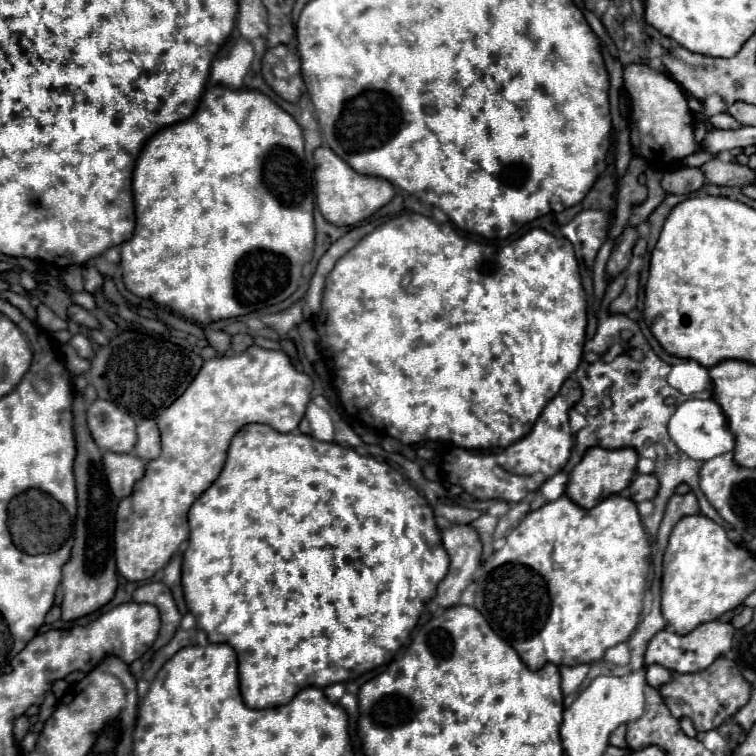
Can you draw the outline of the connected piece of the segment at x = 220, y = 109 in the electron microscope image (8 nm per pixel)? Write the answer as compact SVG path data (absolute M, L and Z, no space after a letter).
M210 85L196 109L196 113L180 123L168 125L160 129L150 141L146 143L144 151L140 153L136 167L134 167L134 205L136 205L136 231L134 237L122 243L122 271L124 271L124 285L128 291L142 299L150 299L158 305L170 307L176 313L196 321L196 323L212 323L220 319L240 317L248 313L256 313L264 307L276 305L288 299L296 289L302 277L302 267L312 259L314 253L314 187L310 173L304 171L306 157L304 157L304 137L302 127L294 121L290 113L278 107L268 95L256 89L230 89L226 85Z

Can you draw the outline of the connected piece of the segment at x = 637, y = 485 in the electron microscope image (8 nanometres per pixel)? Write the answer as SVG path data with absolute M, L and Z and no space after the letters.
M650 473L650 475L636 475L634 481L628 487L628 495L634 503L646 501L646 499L654 499L658 493L658 479Z

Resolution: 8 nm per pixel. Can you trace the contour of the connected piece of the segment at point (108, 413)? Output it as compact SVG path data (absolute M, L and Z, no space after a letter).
M96 399L86 411L88 429L100 449L112 453L130 453L136 445L134 419L114 403Z

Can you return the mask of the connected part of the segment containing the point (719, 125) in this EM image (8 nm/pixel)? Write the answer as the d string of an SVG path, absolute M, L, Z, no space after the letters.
M728 113L714 115L714 117L710 117L708 121L710 121L716 129L738 129L738 127L740 127L740 123L738 123L734 117L730 117Z

